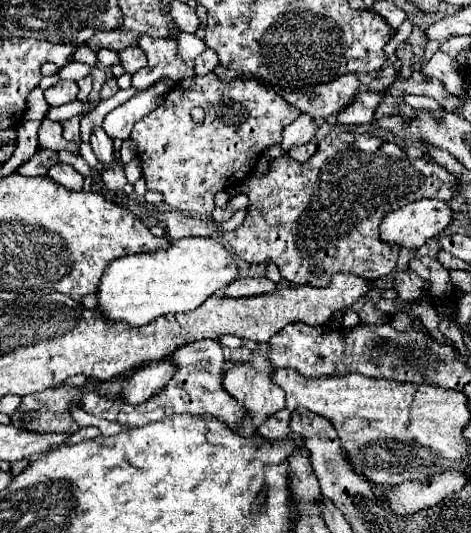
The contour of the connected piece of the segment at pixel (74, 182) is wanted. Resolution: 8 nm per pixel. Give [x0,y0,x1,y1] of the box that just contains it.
[48,163,84,191]

